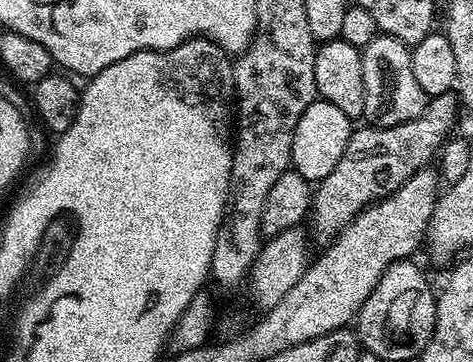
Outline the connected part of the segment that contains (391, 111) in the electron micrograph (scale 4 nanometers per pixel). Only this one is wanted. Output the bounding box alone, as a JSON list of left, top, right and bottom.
[361,33,428,126]

